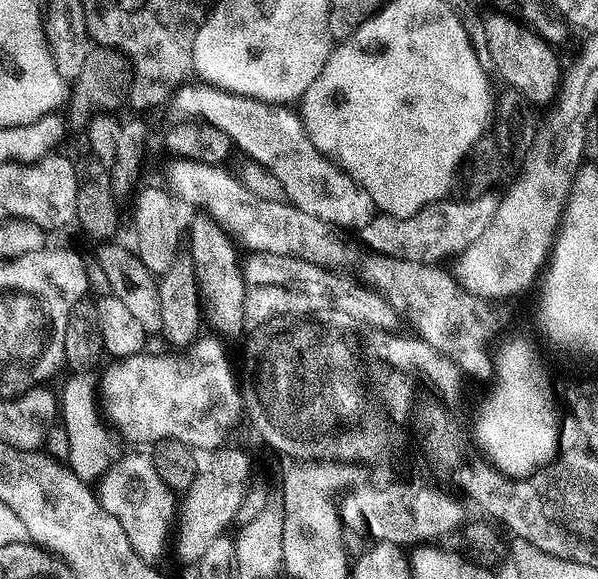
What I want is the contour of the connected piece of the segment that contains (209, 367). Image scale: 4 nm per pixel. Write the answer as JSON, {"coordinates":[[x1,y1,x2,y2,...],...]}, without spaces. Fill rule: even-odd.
{"coordinates":[[214,344,210,348,210,360,189,360,186,356,146,356,147,354,139,354,137,356,124,356,113,361,114,364,106,373,103,374,102,380,100,376,100,408,104,413,105,419,110,419,109,427,119,432,124,439,130,444,150,444,157,445,164,440,179,440,185,444,189,444,193,449,200,448,220,448,227,443,226,435,234,428,234,423,238,420,238,415,244,412,244,396,240,391,238,393,238,384,234,381,234,374,230,370,230,364,226,361,226,352,220,345]]}

